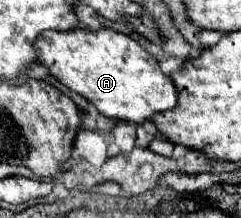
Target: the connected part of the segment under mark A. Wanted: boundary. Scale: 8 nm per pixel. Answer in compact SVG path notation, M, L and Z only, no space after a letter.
M77 28L75 32L47 30L37 40L35 48L41 64L47 66L59 82L85 96L103 116L115 122L143 124L153 120L155 114L177 106L177 88L171 76L163 74L157 58L131 36L111 28Z

